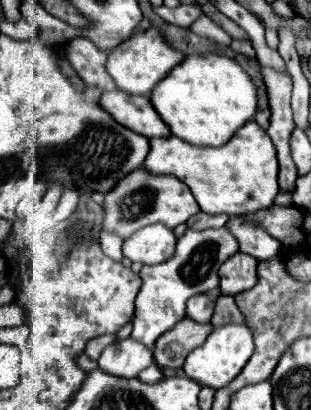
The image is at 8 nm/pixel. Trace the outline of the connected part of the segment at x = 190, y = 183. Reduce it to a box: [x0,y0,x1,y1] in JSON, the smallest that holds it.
[142,122,280,214]

